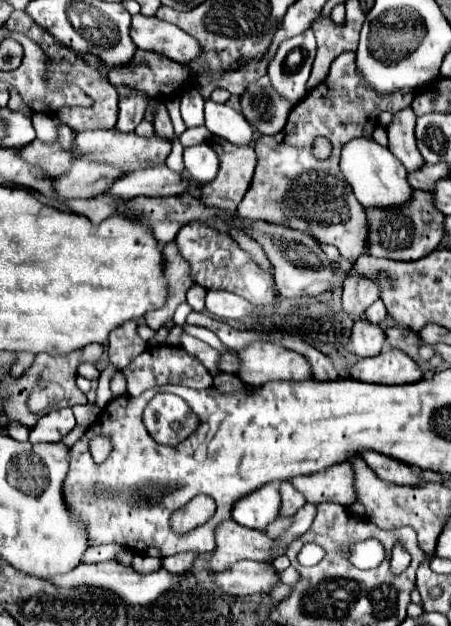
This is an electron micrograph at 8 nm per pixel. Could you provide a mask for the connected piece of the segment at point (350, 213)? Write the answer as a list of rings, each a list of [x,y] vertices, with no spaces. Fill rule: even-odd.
[[[342,53],[332,61],[326,83],[308,93],[294,111],[290,111],[286,127],[272,137],[260,137],[254,143],[258,167],[250,189],[238,205],[238,223],[248,227],[252,221],[266,221],[272,225],[286,225],[310,233],[318,243],[338,247],[340,255],[356,261],[366,253],[366,213],[352,193],[352,187],[342,179],[338,159],[340,149],[354,137],[372,137],[378,125],[380,111],[396,113],[410,105],[414,91],[400,89],[396,93],[380,95],[362,77],[356,67],[354,53]],[[326,137],[332,141],[332,155],[326,161],[316,161],[312,155],[312,141]]]

